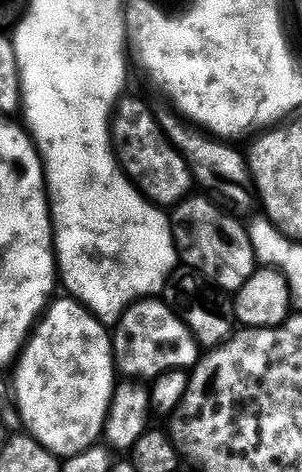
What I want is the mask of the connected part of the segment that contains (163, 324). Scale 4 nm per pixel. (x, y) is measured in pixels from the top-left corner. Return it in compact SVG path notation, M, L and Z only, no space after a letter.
M156 297L136 300L114 327L116 366L123 376L138 381L155 381L167 371L191 369L201 354L201 344L196 342L191 329L165 300Z

